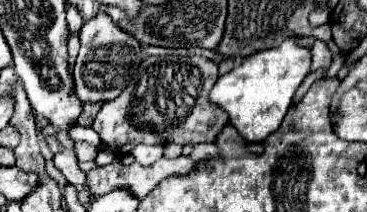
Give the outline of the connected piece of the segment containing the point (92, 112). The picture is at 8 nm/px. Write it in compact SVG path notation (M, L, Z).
M101 102L85 103L81 115L77 119L77 124L82 127L90 127L94 118L102 107Z

